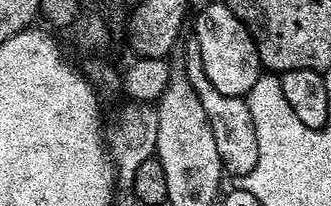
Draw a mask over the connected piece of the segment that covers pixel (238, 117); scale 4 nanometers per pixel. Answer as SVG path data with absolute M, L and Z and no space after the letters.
M183 49L183 71L188 75L189 82L195 87L195 91L201 97L203 111L207 111L207 119L211 123L211 131L215 135L215 147L219 147L221 164L237 176L244 179L255 167L259 157L259 143L255 139L255 123L251 119L249 102L244 96L228 97L220 94L211 85L204 73L203 59L200 58L199 49Z

